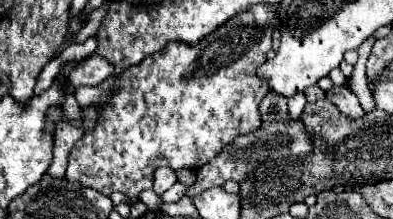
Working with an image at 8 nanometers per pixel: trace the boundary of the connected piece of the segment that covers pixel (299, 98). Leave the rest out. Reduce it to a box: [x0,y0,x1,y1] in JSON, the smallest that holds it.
[289,94,305,118]

